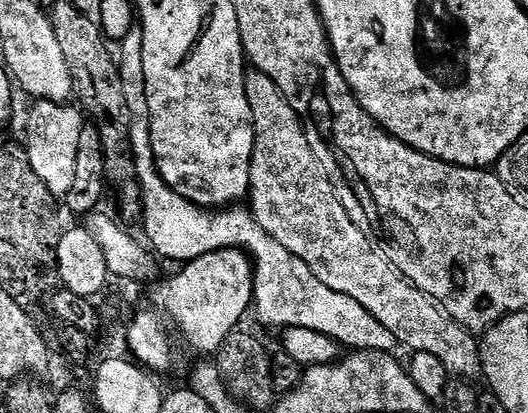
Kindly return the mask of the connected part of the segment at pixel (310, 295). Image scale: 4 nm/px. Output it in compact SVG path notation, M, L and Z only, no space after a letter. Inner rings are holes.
M135 23L129 35L117 45L117 64L121 75L121 87L125 87L125 103L129 103L131 116L131 157L139 176L143 192L143 215L141 226L147 232L146 244L156 254L168 253L178 263L197 259L201 253L212 253L218 249L241 249L251 258L255 266L255 293L253 313L259 316L263 325L272 325L277 331L289 328L308 328L331 336L340 346L351 351L368 349L391 353L397 342L393 331L388 331L357 299L341 295L325 287L297 255L285 251L247 207L228 207L218 211L202 209L189 203L177 191L173 191L161 179L151 146L151 123L149 121L149 99L145 91L145 35L142 25ZM119 49L119 53L118 53ZM394 347L394 348L393 348Z

